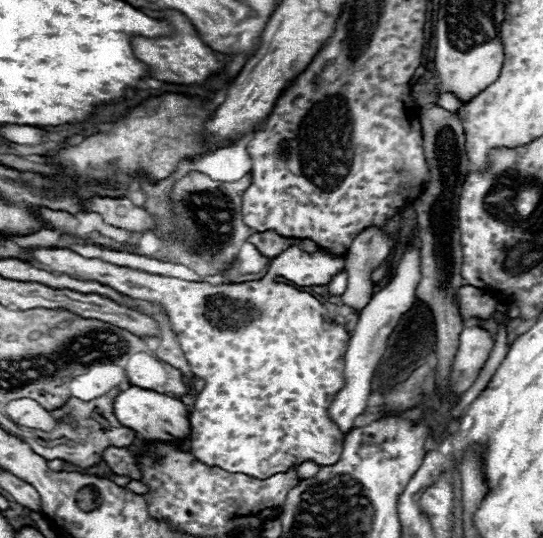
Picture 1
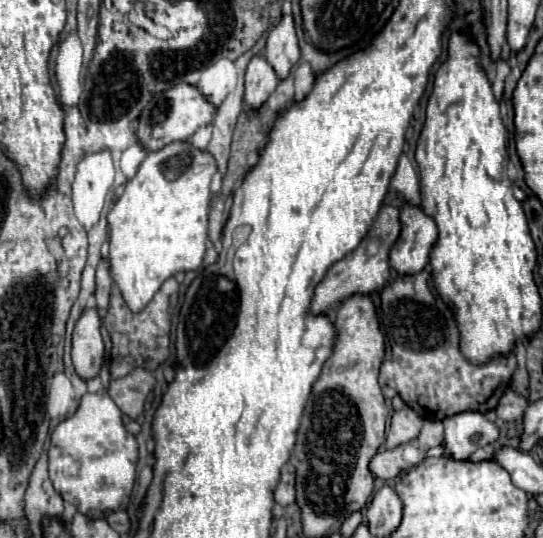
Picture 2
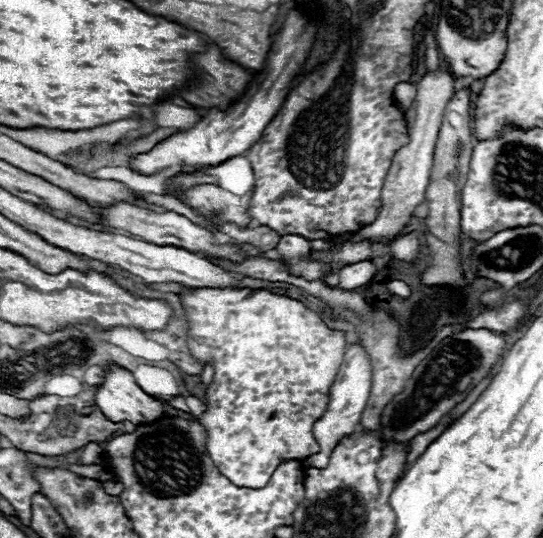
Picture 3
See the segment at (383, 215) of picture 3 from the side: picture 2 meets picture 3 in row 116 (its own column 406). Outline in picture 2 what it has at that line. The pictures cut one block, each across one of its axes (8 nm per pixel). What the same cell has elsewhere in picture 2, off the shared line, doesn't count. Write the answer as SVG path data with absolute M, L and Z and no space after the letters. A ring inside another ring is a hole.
M404 406L402 410L394 412L392 422L390 422L390 432L386 438L386 448L396 448L400 444L414 440L420 432L422 424L424 424L424 420L410 406Z

